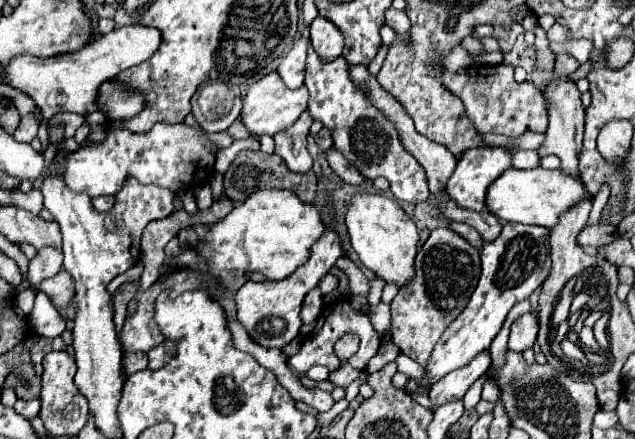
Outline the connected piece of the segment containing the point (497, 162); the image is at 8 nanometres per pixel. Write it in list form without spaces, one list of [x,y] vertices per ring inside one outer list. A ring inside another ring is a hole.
[[[491,147],[491,149],[473,149],[473,151],[465,151],[465,155],[461,155],[453,175],[447,181],[447,195],[463,209],[471,209],[471,211],[485,211],[485,193],[487,187],[503,173],[511,167],[511,153],[503,147]]]

